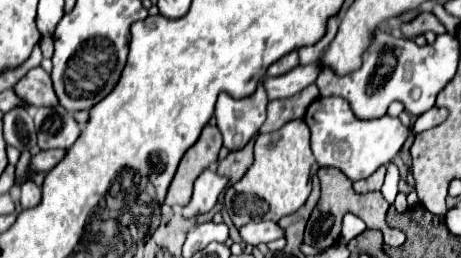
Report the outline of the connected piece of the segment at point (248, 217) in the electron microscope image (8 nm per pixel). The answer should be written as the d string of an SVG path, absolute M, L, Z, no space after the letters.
M302 119L286 123L282 129L258 135L254 145L254 163L248 173L226 191L226 209L236 225L250 221L280 221L286 215L296 213L312 191L312 175L318 171L318 163L310 151L308 125Z

